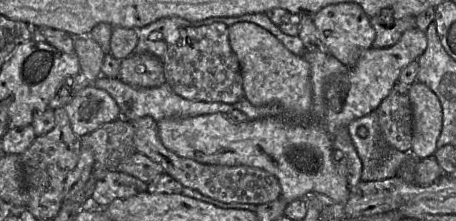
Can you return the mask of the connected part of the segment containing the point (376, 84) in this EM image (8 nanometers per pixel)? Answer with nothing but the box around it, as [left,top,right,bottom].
[157,27,427,204]

